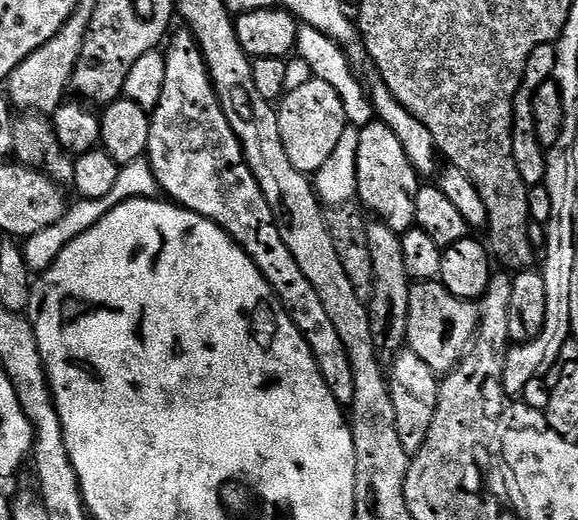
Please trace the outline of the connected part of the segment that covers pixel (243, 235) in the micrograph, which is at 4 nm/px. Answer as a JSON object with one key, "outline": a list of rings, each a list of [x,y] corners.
{"outline":[[[175,30],[169,40],[170,48],[165,48],[166,68],[164,69],[164,93],[160,93],[160,105],[150,115],[150,136],[146,146],[146,155],[150,168],[158,181],[159,188],[167,191],[169,198],[179,207],[196,213],[217,227],[223,227],[236,242],[248,253],[248,257],[260,269],[260,273],[268,281],[268,285],[276,293],[282,308],[292,317],[296,329],[308,341],[312,353],[316,357],[316,365],[336,401],[344,409],[349,409],[356,397],[356,380],[352,377],[352,361],[348,361],[348,349],[344,349],[344,341],[336,334],[332,321],[320,301],[316,289],[304,277],[300,265],[296,265],[296,257],[288,253],[288,245],[284,245],[284,237],[280,237],[280,229],[276,225],[276,217],[272,217],[272,209],[268,209],[268,201],[264,201],[264,193],[260,193],[260,185],[256,185],[256,177],[252,177],[252,169],[248,169],[248,161],[242,152],[236,133],[232,133],[232,125],[228,125],[228,117],[224,117],[224,109],[220,109],[220,101],[216,97],[216,89],[210,80],[206,61],[198,42],[189,30]]]}

